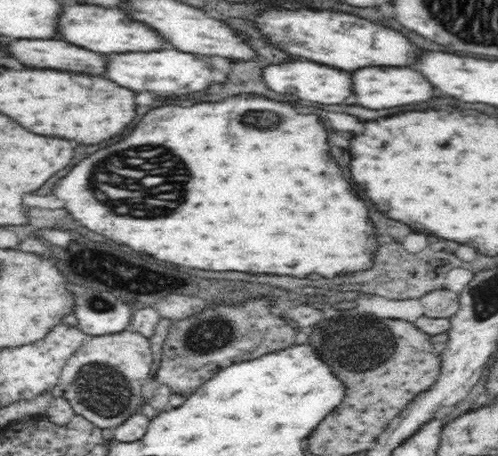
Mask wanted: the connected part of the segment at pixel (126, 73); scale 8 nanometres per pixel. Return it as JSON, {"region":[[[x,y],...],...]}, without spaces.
{"region":[[[173,49],[151,53],[111,53],[103,57],[103,77],[133,91],[149,91],[153,95],[183,95],[203,89],[211,81],[219,79],[211,71],[205,71],[197,61],[193,61],[193,57],[194,54],[187,55]]]}

